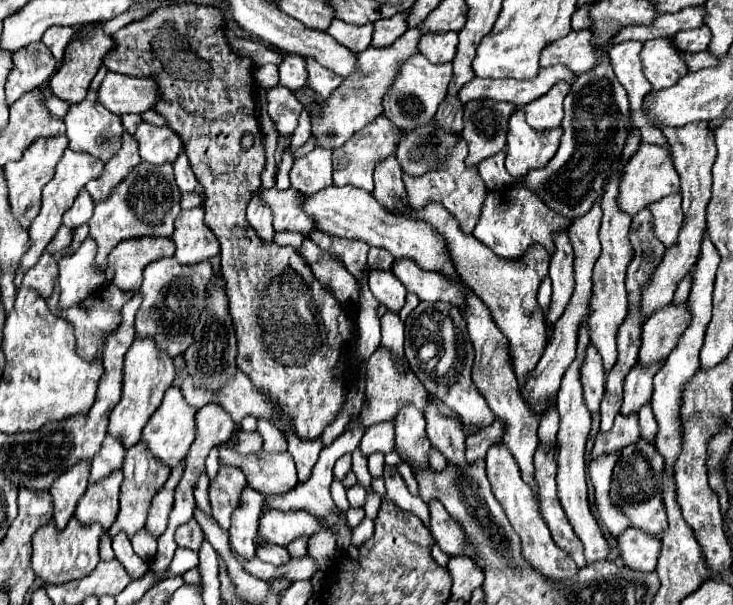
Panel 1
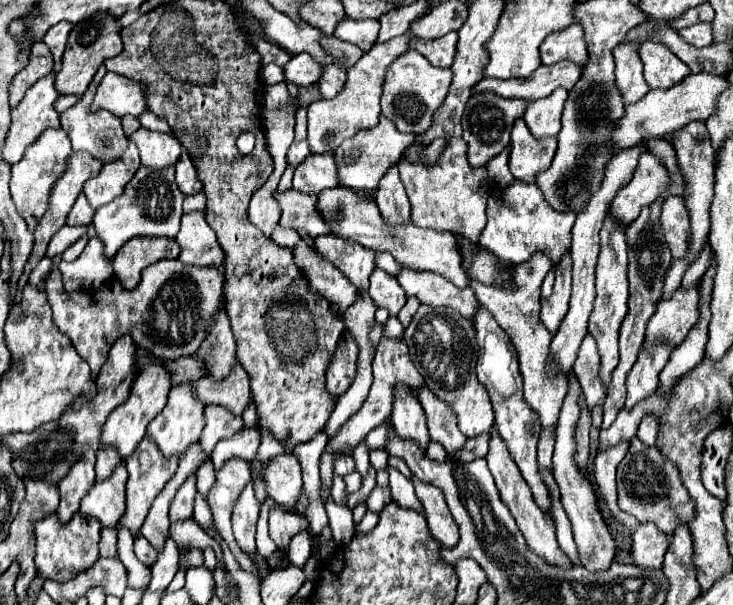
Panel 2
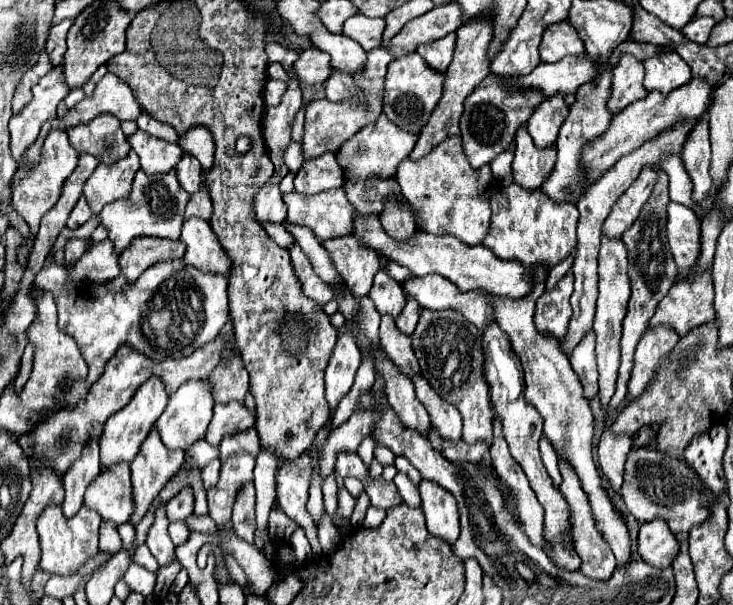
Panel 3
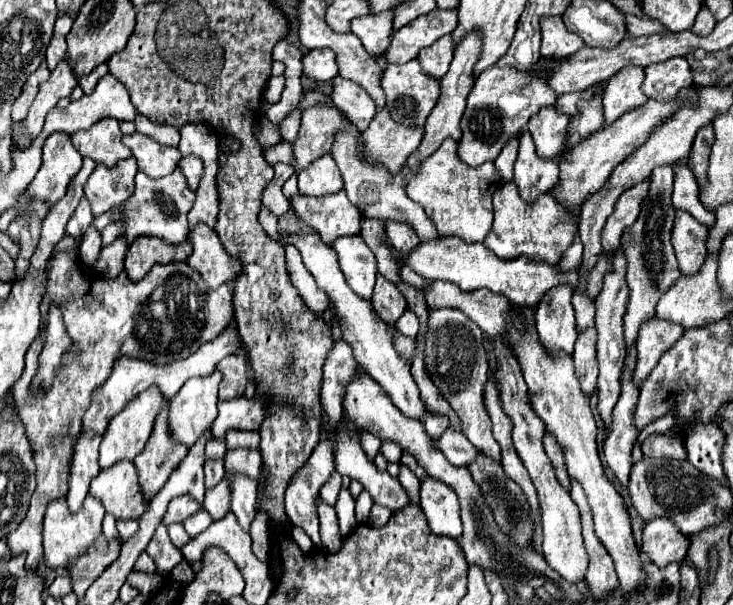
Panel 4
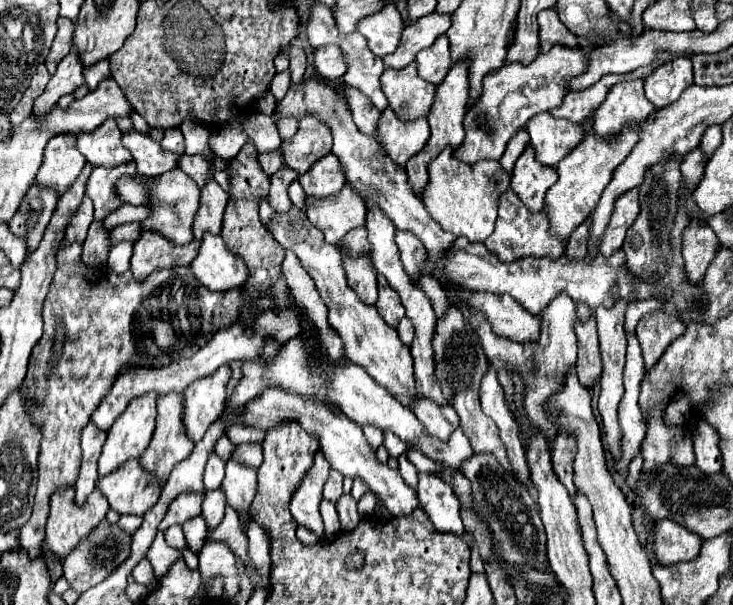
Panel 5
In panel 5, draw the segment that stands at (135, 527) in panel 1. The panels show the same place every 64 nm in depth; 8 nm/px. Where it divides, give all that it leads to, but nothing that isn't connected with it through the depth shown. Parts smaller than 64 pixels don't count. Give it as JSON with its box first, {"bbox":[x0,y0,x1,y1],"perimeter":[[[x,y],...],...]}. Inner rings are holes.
{"bbox":[140,394,194,486],"perimeter":[[[166,394],[158,398],[158,418],[156,418],[156,430],[152,434],[152,440],[148,444],[148,448],[144,450],[144,454],[140,456],[140,466],[144,470],[148,470],[148,474],[160,484],[164,486],[172,468],[182,462],[184,458],[190,456],[194,442],[190,442],[184,434],[184,426],[180,422],[182,418],[182,394]]]}

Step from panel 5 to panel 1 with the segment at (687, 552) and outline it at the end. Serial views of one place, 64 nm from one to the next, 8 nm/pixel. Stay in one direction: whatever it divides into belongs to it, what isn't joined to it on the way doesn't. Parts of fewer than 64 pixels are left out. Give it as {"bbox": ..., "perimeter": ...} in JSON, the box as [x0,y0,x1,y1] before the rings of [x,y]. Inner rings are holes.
{"bbox":[618,528,658,572],"perimeter":[[[628,528],[618,536],[618,550],[624,566],[638,572],[652,572],[658,558],[658,538],[636,528]]]}

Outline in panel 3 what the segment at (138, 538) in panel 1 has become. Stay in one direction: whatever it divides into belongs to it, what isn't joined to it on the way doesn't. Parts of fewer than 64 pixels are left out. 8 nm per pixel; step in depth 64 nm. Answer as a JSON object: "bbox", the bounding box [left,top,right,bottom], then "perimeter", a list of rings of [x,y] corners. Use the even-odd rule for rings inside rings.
{"bbox":[134,544,158,572],"perimeter":[[[142,544],[142,546],[138,546],[138,548],[134,550],[134,562],[136,562],[136,564],[140,564],[140,566],[144,566],[144,568],[146,568],[146,570],[150,570],[150,572],[154,572],[154,570],[158,568],[156,558],[152,556],[152,552],[148,550],[148,546],[146,546],[146,544]]]}

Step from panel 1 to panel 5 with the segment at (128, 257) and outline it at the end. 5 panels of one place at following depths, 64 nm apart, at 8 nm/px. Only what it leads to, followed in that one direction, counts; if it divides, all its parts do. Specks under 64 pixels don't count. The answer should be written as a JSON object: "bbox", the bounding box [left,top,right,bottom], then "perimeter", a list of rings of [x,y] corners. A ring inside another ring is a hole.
{"bbox":[130,232,198,280],"perimeter":[[[144,232],[134,242],[130,272],[134,280],[144,280],[148,274],[160,268],[172,268],[180,264],[188,266],[196,254],[198,254],[198,240],[192,240],[190,244],[184,246],[176,246],[156,232]]]}

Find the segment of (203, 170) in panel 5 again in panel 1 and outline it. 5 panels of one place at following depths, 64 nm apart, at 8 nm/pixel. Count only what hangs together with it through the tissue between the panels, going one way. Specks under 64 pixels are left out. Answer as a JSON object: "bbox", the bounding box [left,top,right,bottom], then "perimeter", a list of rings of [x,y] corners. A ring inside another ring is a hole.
{"bbox":[174,154,202,194],"perimeter":[[[178,154],[178,158],[174,160],[174,176],[176,176],[176,184],[182,192],[196,192],[196,194],[202,194],[202,184],[198,182],[198,178],[194,176],[192,168],[190,168],[190,162],[186,158],[186,154]]]}

